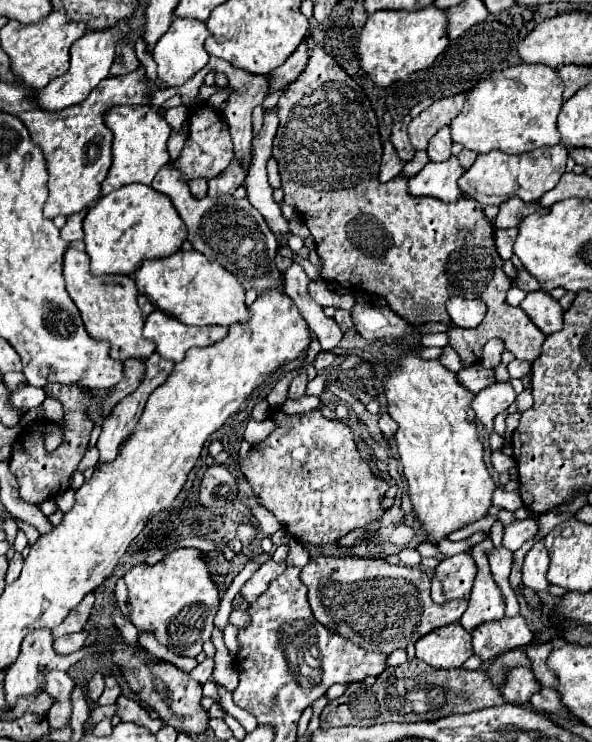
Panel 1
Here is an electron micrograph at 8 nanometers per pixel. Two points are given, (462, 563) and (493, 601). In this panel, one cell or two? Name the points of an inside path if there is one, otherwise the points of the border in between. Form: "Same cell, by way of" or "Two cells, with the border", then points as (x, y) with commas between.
Two cells, with the border (468, 600), (469, 594), (472, 592), (474, 579), (476, 578), (478, 572), (478, 567), (475, 563), (475, 560), (471, 556), (470, 551)

